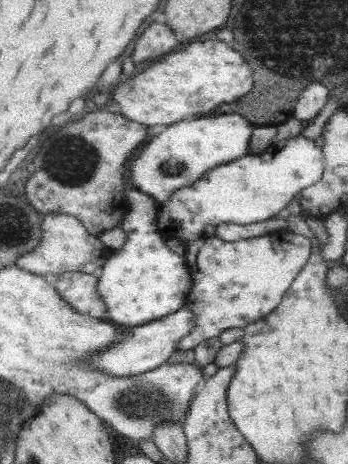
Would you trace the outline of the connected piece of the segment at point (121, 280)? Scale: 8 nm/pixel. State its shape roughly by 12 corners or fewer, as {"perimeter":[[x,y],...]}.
{"perimeter":[[124,192],[127,239],[98,271],[110,321],[184,305],[191,276],[157,230],[158,203]]}

